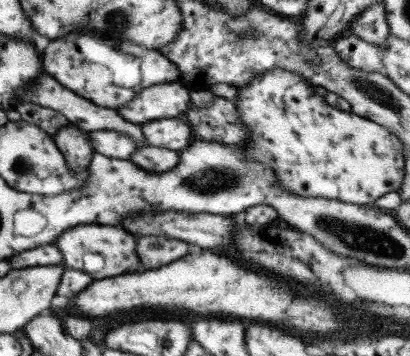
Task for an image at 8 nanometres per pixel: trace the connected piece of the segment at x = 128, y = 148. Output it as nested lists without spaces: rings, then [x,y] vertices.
[[[114,130],[90,132],[91,147],[94,152],[108,158],[129,159],[136,152],[136,142],[130,136]]]

